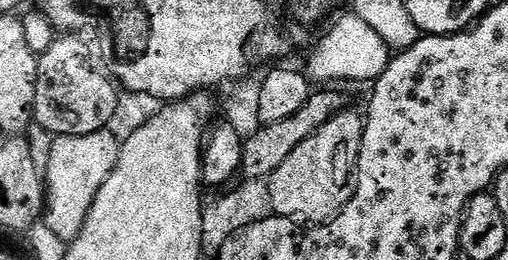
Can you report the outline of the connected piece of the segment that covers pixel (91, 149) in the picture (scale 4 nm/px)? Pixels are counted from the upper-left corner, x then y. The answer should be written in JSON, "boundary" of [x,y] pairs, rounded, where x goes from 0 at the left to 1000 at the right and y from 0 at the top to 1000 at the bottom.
{"boundary":[[[207,500],[185,519],[112,523],[100,550],[102,600],[87,646],[93,746],[87,854],[114,915],[136,938],[159,892],[193,731],[228,650],[236,546]]]}

